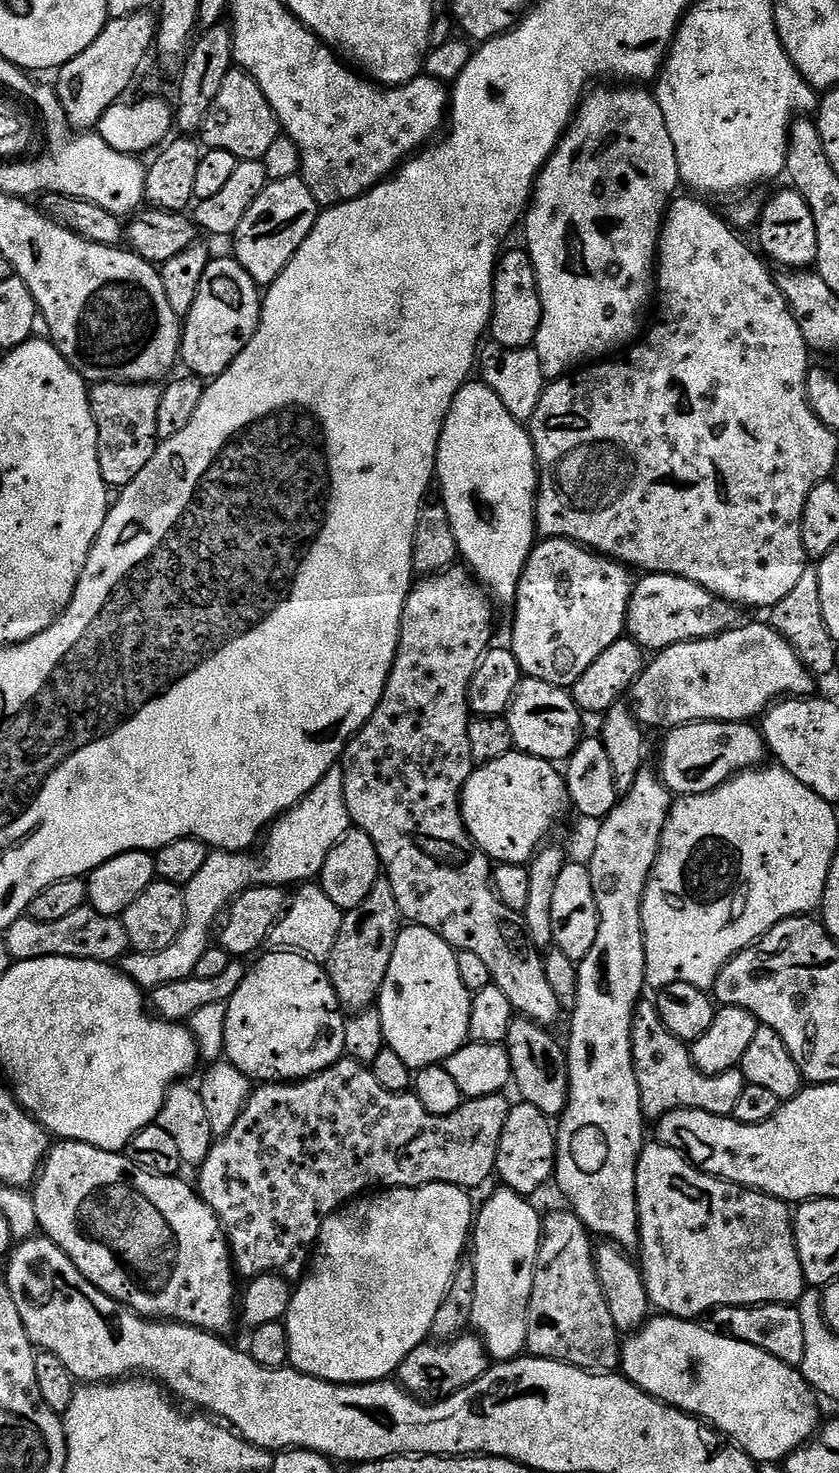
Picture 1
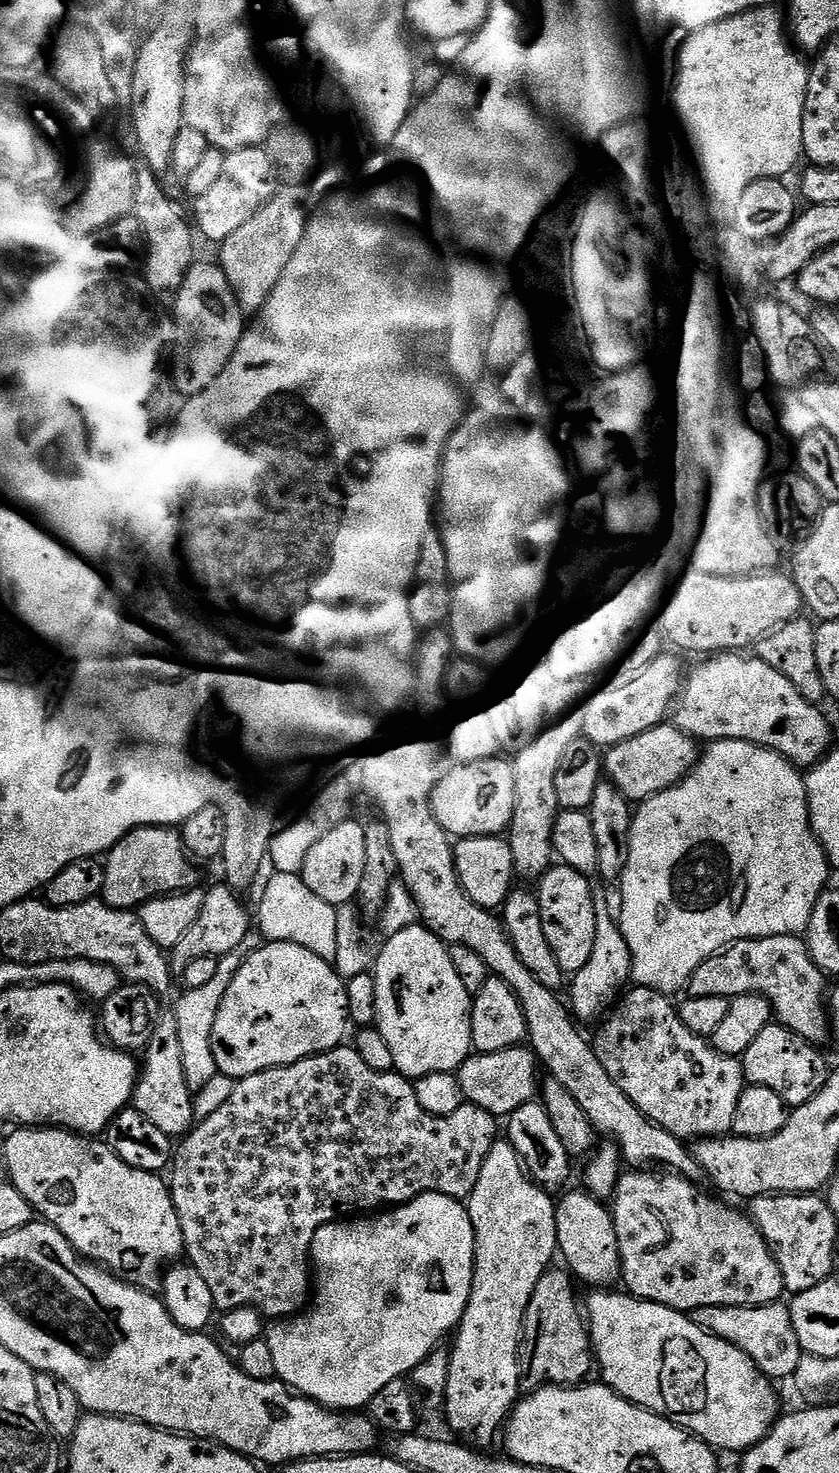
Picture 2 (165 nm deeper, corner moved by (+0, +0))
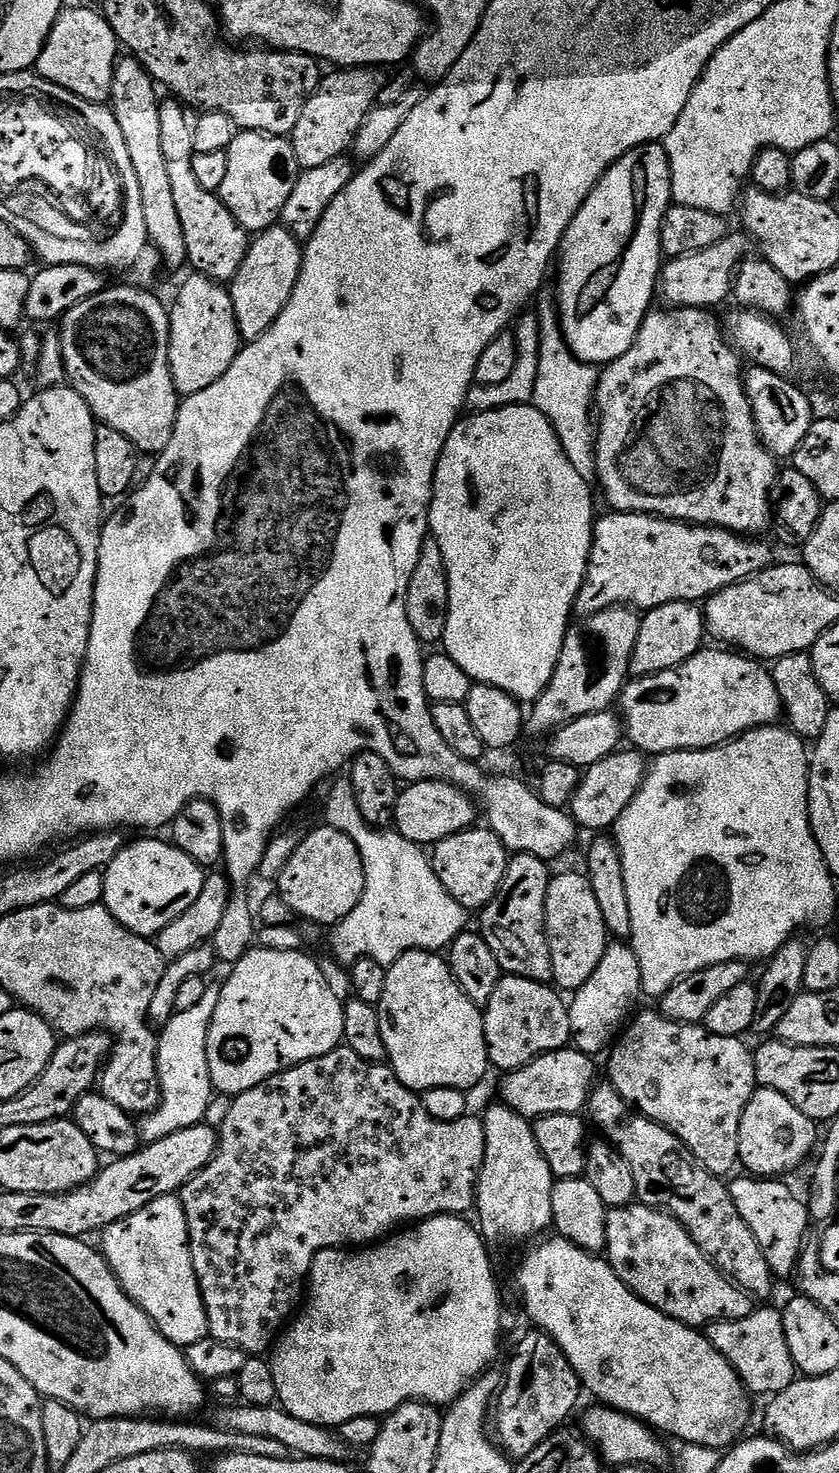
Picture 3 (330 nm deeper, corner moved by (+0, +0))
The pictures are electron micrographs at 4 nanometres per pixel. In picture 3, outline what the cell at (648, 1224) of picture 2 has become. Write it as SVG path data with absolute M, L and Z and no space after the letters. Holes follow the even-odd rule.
M633 1202L625 1208L611 1209L606 1218L606 1259L614 1274L618 1274L618 1278L622 1278L624 1285L635 1296L642 1298L642 1302L654 1306L654 1310L690 1328L699 1329L714 1323L715 1320L746 1318L754 1310L753 1297L733 1284L708 1261L706 1254L698 1250L694 1238L690 1238L682 1222L678 1222L668 1212L662 1212L659 1208Z

